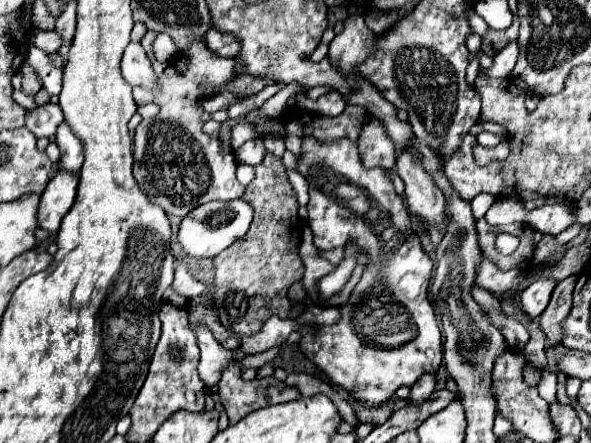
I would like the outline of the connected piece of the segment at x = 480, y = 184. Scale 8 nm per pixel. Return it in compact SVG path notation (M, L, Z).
M466 133L462 137L460 149L452 153L452 157L444 159L444 173L458 191L458 195L466 201L472 201L474 195L478 193L489 193L494 197L501 195L504 181L500 175L500 161L492 161L486 167L476 165L474 155L472 155L472 145L476 137Z

